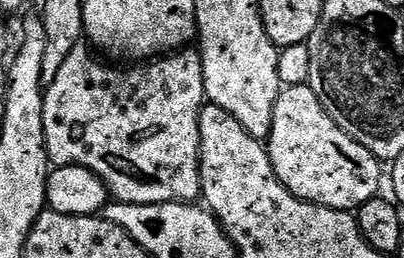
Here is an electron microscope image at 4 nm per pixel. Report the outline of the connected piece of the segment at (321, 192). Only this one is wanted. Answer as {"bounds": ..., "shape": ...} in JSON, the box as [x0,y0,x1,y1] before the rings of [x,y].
{"bounds":[264,84,383,212],"shape":[[[308,84],[287,86],[279,94],[272,112],[270,136],[264,145],[280,184],[300,200],[354,212],[379,193],[383,163],[328,116]]]}

